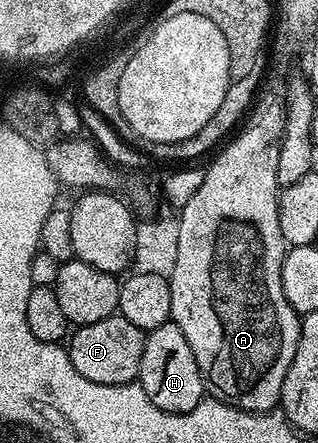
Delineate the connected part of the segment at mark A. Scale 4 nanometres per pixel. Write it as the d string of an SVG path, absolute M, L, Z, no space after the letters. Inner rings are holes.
M265 93L254 102L249 113L251 118L248 119L247 126L243 130L240 128L214 154L214 157L216 156L215 162L209 167L206 166L203 182L201 187L197 187L197 191L193 191L193 199L189 199L189 203L185 203L178 210L177 222L180 225L180 231L177 238L177 257L175 265L170 266L169 269L171 321L179 328L181 335L185 335L185 339L189 339L189 347L193 350L193 359L197 359L197 367L203 373L210 392L211 389L215 392L212 393L214 400L223 401L226 405L232 405L238 409L250 409L252 413L269 413L280 404L281 387L285 383L285 375L293 363L293 355L297 351L301 324L300 314L296 313L293 307L289 307L289 299L285 299L285 291L281 287L281 267L283 266L285 242L281 235L281 225L279 223L281 186L277 179L277 159L279 158L279 148L283 138L283 128L287 122L287 107L284 98L280 94L278 97L275 93Z

